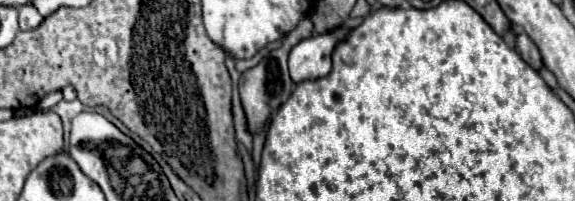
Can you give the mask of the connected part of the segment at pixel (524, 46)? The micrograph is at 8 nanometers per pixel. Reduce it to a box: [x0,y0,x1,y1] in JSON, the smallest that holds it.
[517,34,543,70]

